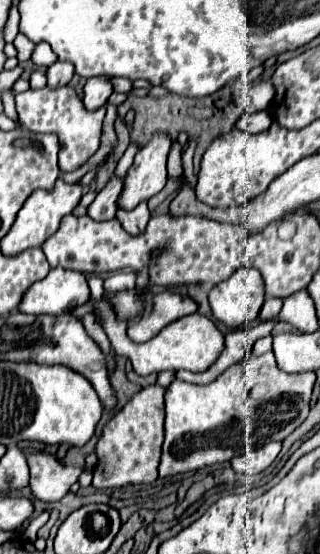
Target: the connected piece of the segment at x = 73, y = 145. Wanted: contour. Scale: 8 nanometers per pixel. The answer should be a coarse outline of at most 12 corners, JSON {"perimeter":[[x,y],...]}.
{"perimeter":[[72,87],[16,95],[26,129],[60,139],[60,171],[100,147],[106,109]]}

